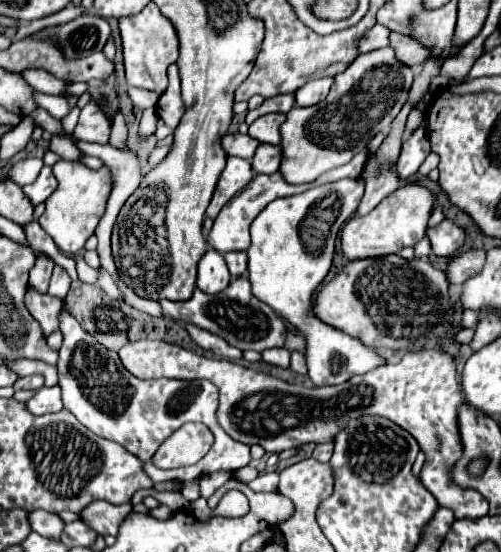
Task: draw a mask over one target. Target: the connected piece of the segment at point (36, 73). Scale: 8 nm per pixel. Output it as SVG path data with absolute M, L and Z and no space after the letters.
M27 69L22 72L22 76L35 90L46 94L72 93L72 95L82 95L88 89L85 82L67 84L44 69Z

